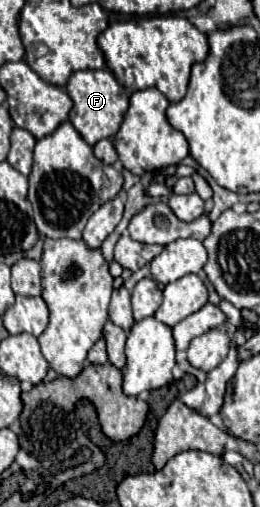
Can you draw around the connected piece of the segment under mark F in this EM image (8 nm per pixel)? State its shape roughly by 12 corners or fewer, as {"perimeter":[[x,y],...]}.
{"perimeter":[[109,69],[75,71],[69,121],[89,145],[119,131],[129,95]]}

